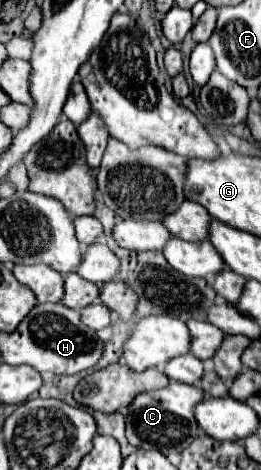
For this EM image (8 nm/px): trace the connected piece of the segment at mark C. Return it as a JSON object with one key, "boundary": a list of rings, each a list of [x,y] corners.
{"boundary":[[[170,380],[166,388],[138,394],[132,400],[132,404],[128,408],[124,408],[128,442],[136,448],[142,448],[142,450],[156,448],[162,454],[170,454],[174,448],[176,450],[188,448],[198,434],[198,424],[194,420],[192,408],[202,398],[204,398],[202,388],[198,388],[196,384],[182,384],[176,380]]]}

